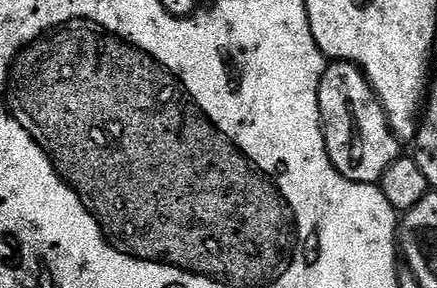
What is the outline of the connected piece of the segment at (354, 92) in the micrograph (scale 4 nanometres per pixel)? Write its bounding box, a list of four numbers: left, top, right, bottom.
[318,61,400,185]

